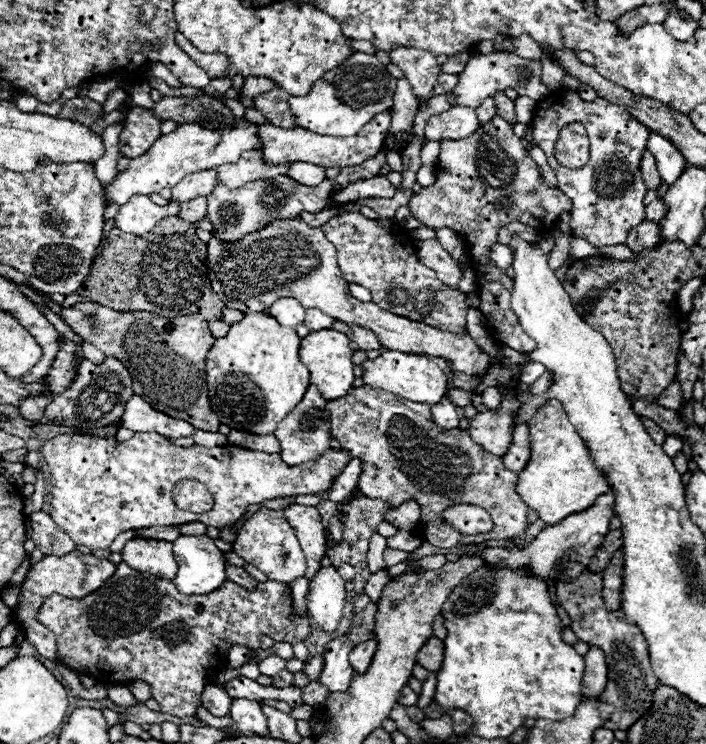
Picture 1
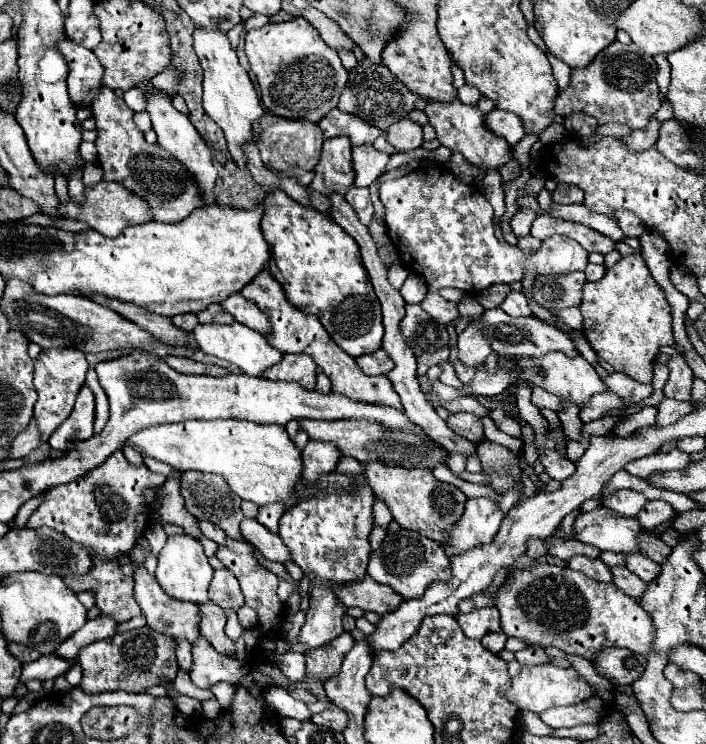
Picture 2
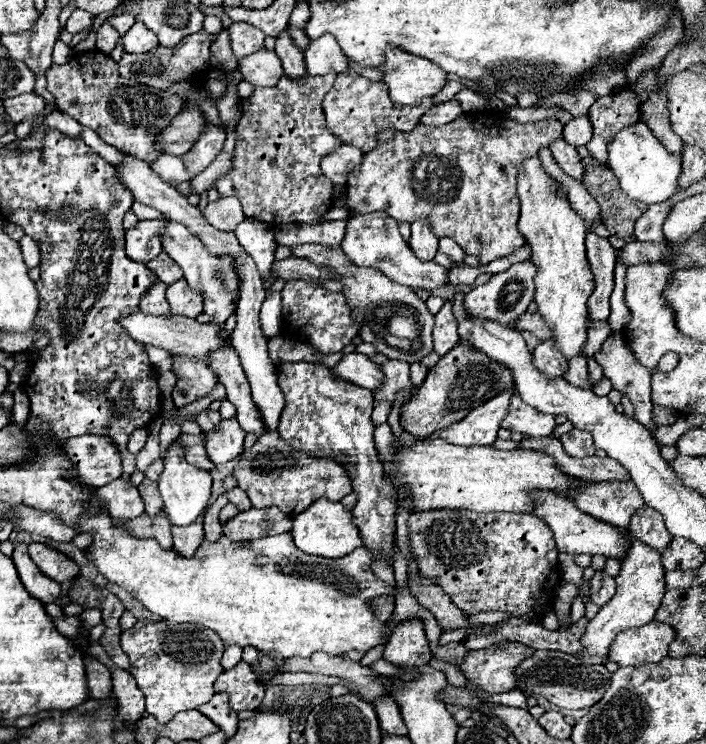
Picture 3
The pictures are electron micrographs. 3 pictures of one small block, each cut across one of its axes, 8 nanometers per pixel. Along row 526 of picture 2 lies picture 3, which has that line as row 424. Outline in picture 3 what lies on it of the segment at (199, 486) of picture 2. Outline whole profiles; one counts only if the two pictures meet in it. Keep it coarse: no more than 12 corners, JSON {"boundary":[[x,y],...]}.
{"boundary":[[222,420],[204,432],[208,456],[226,464],[244,452],[238,420]]}

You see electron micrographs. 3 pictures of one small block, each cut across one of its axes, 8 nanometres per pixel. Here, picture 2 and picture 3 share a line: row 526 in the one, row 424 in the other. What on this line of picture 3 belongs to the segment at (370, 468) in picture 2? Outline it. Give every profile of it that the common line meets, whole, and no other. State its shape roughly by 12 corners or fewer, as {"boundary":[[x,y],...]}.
{"boundary":[[472,346],[440,358],[402,408],[422,440],[508,388],[510,368]]}

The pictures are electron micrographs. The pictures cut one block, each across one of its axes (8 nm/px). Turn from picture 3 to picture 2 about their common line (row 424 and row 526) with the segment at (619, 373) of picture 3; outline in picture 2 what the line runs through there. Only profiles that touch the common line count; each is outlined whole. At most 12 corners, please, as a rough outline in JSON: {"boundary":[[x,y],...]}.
{"boundary":[[652,500],[640,510],[638,522],[652,532],[676,512],[664,500]]}

